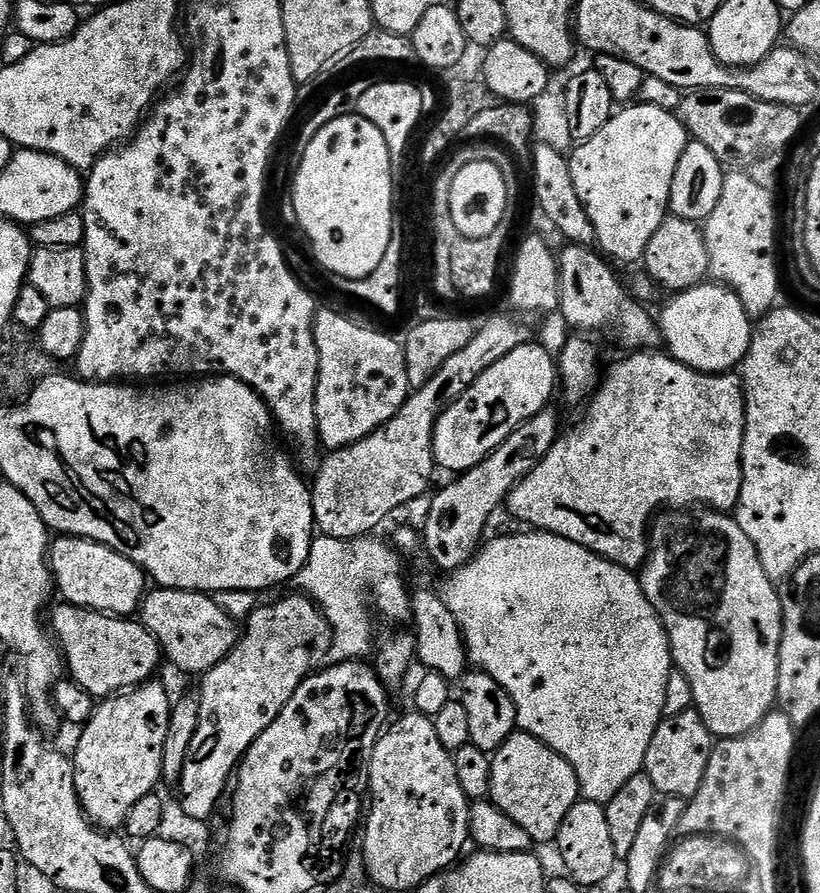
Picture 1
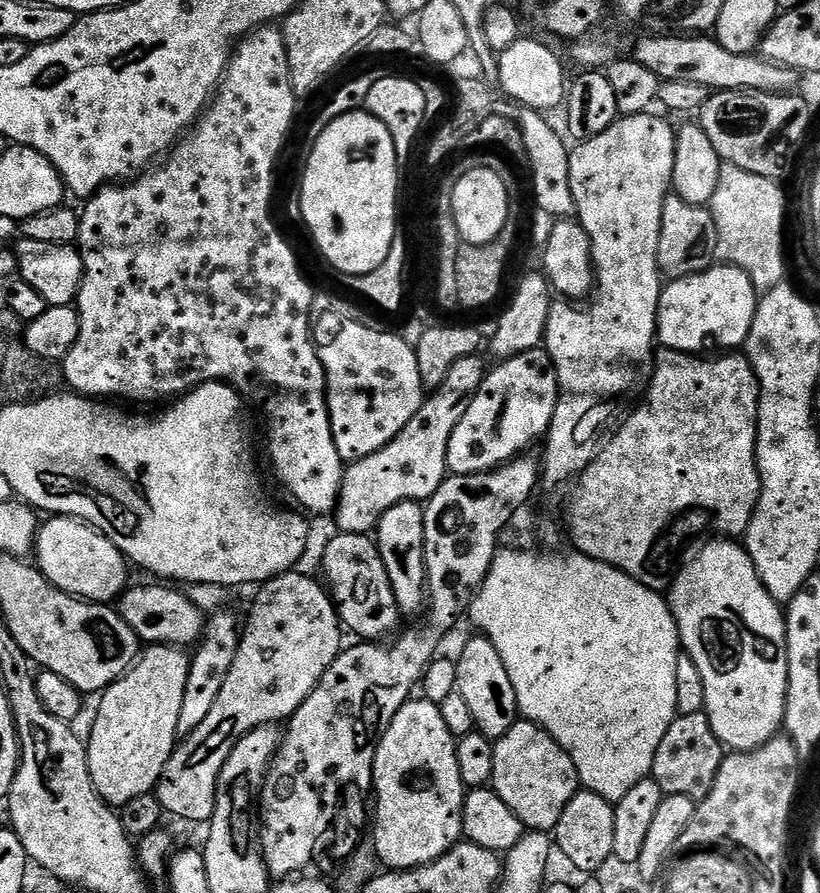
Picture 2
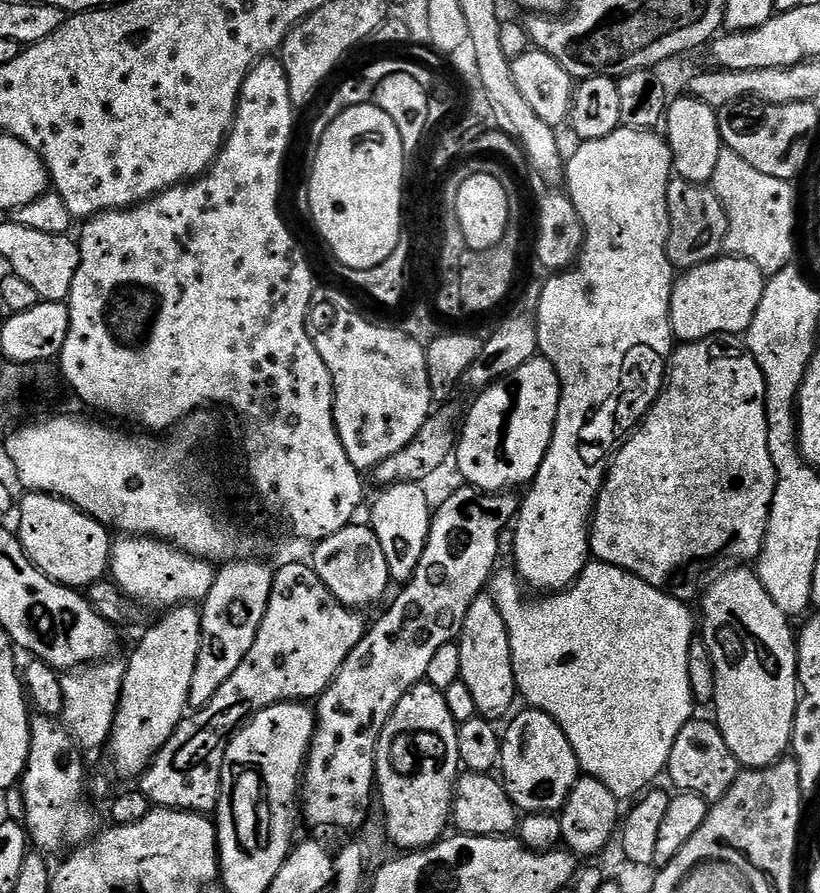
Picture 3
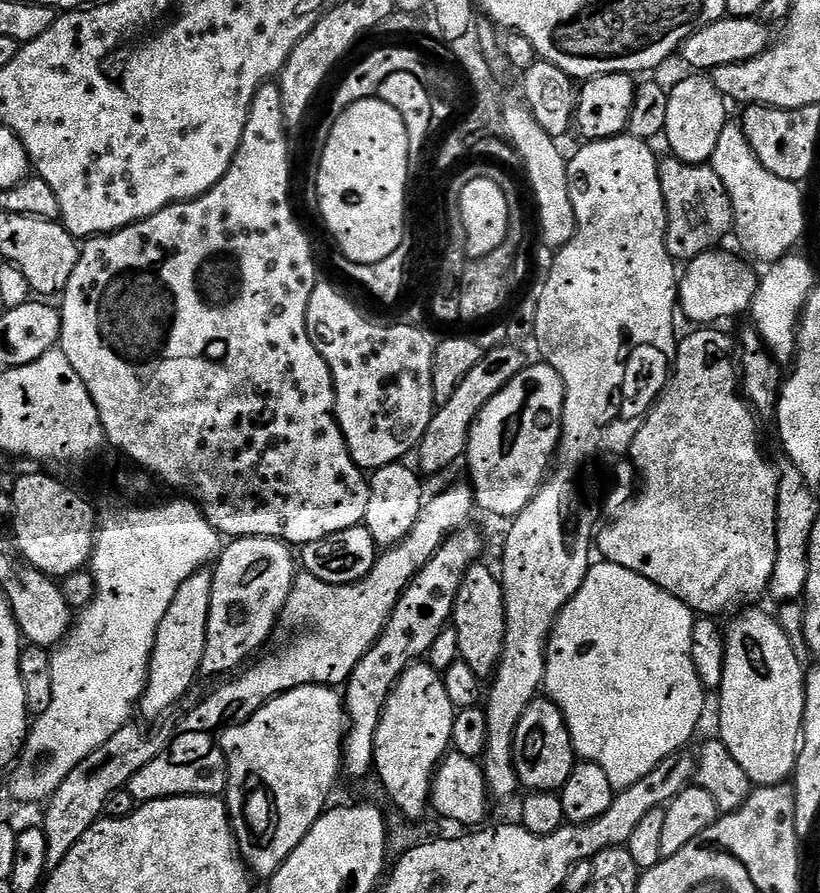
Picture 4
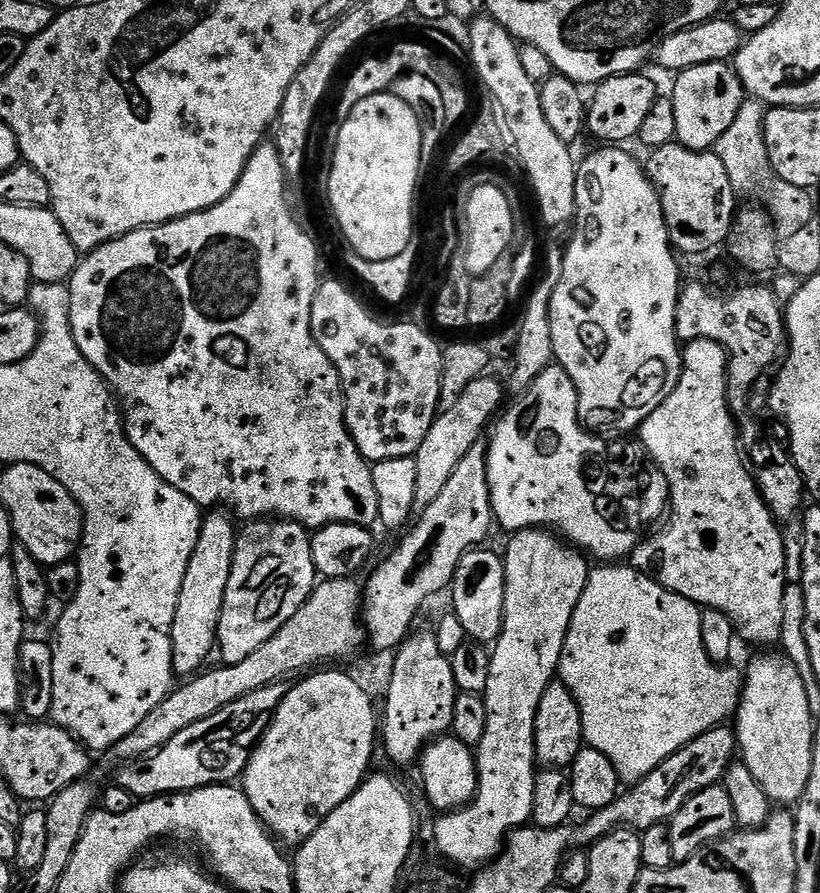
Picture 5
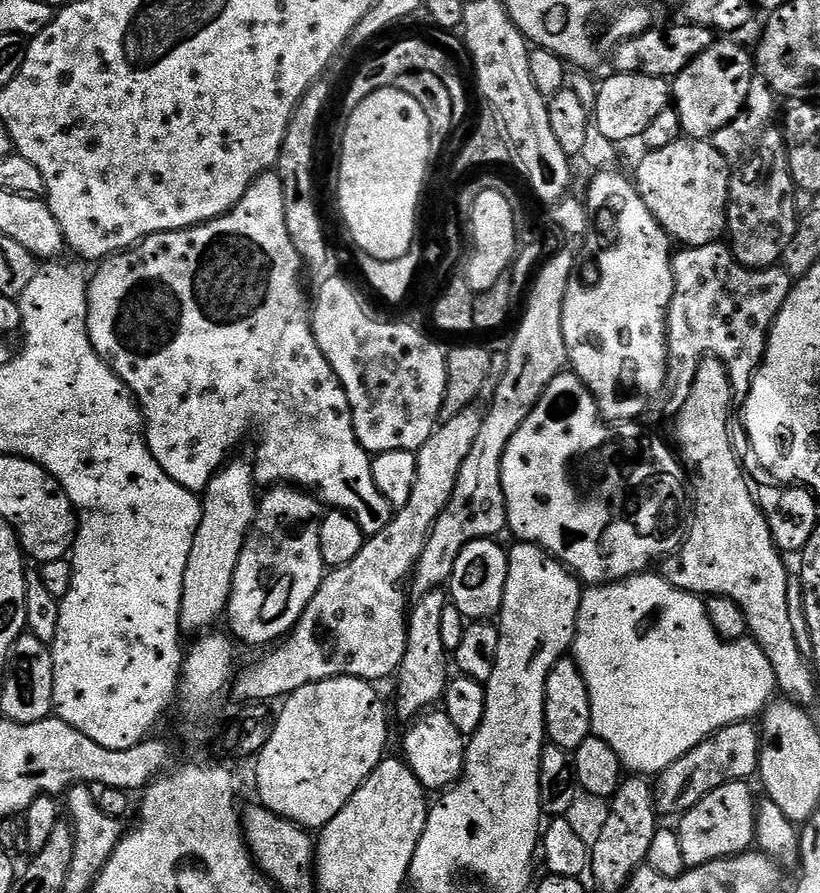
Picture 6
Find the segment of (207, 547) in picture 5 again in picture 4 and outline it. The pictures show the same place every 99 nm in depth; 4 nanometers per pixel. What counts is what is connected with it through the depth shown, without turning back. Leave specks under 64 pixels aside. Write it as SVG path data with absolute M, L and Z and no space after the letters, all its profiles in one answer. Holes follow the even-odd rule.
M201 570L196 572L182 586L178 586L178 594L174 594L174 602L170 602L170 610L166 610L166 618L158 626L158 634L154 637L154 650L148 671L148 685L144 688L144 697L138 705L139 715L148 720L156 720L167 708L172 708L192 688L192 683L200 676L202 654L206 650L206 630L210 618L210 594L212 593L212 572Z

